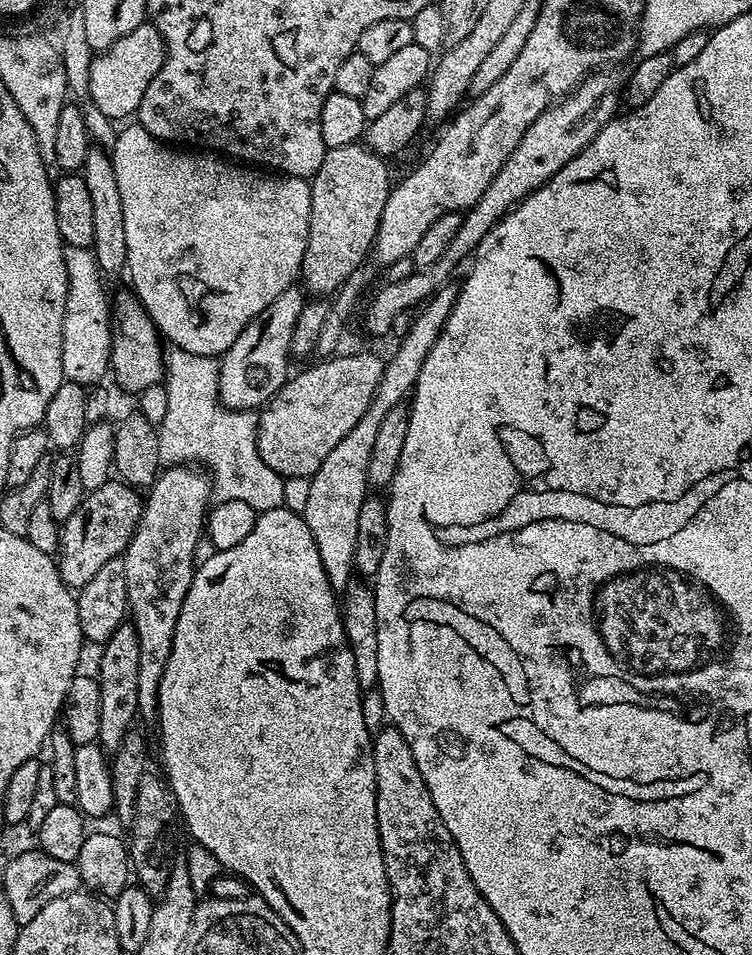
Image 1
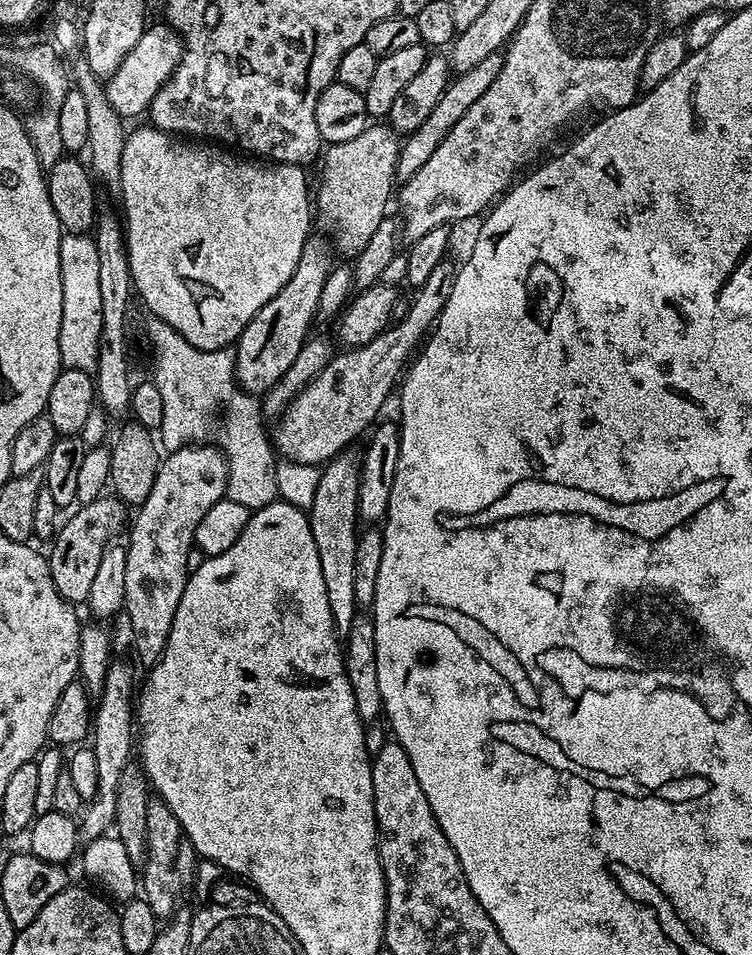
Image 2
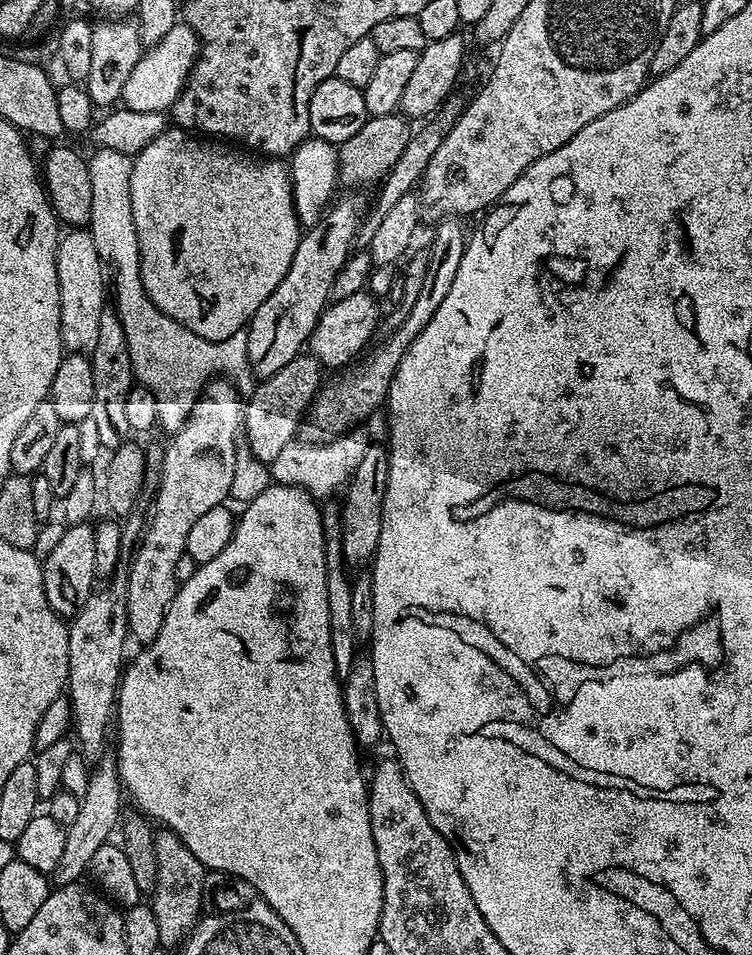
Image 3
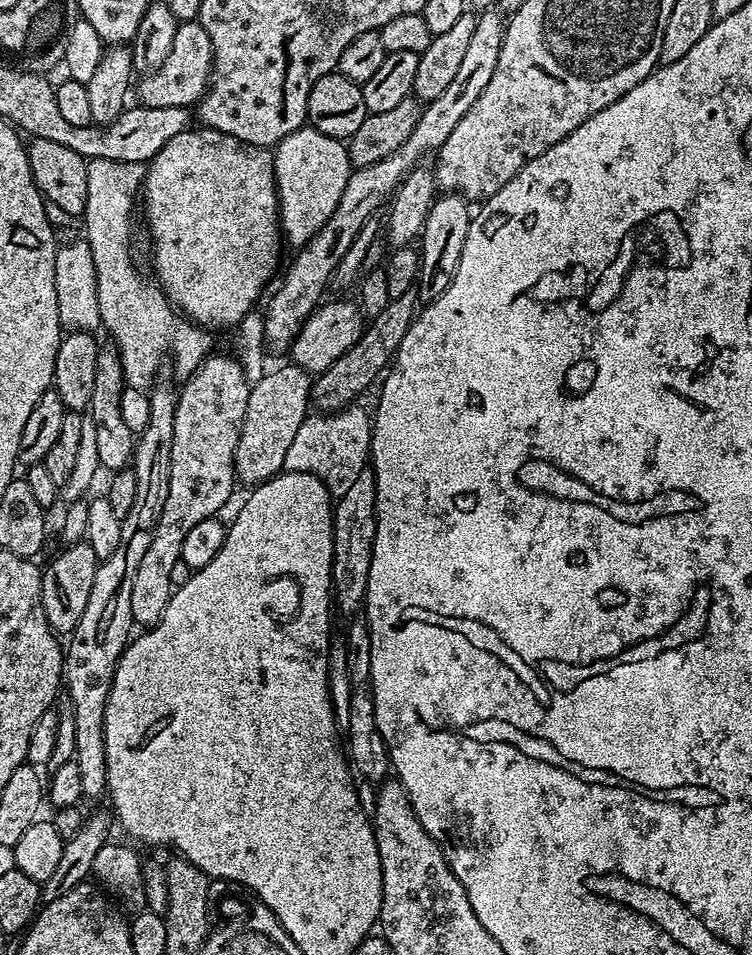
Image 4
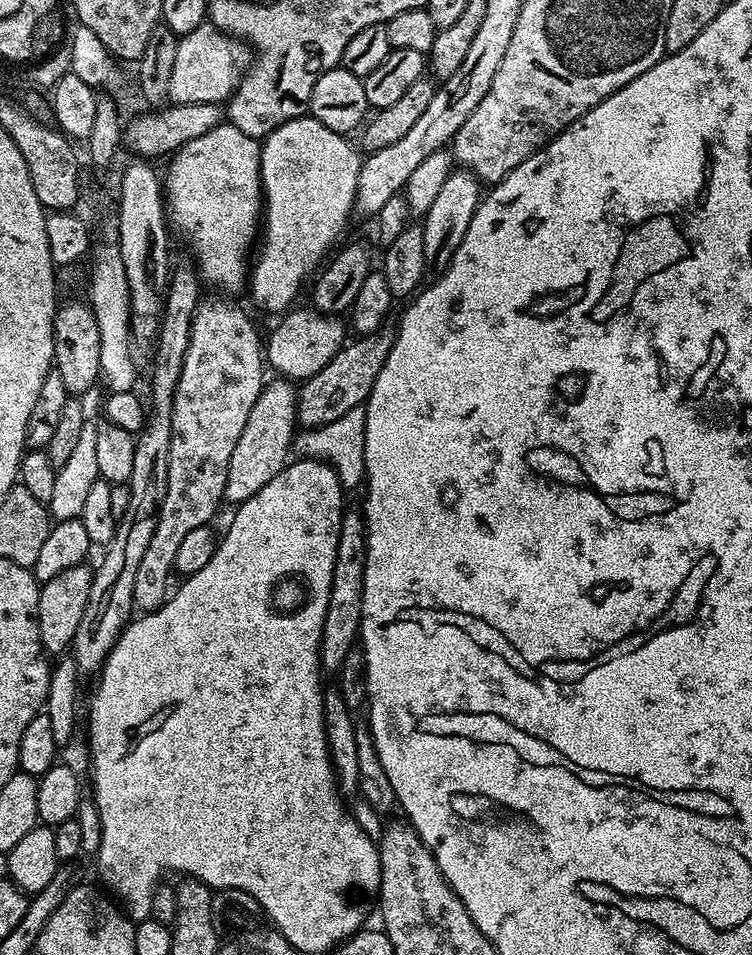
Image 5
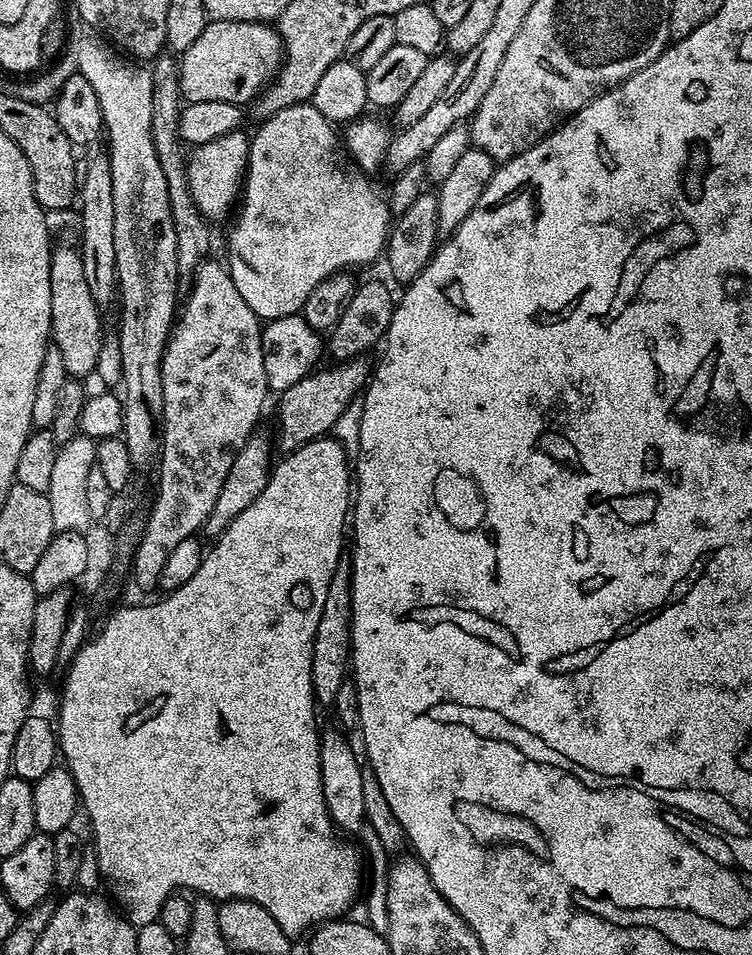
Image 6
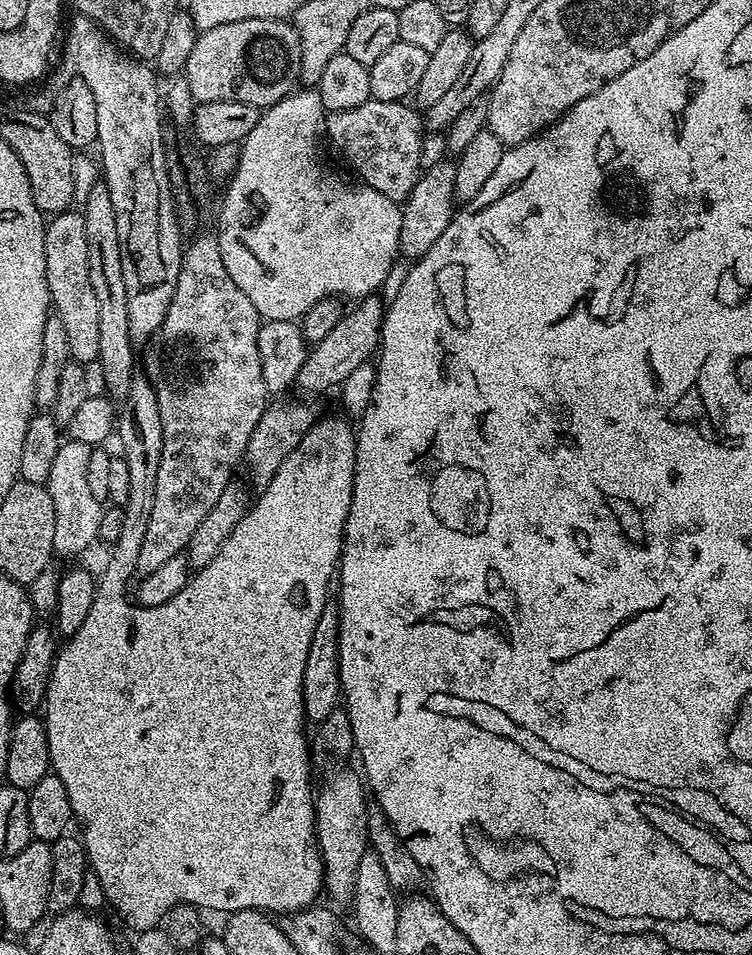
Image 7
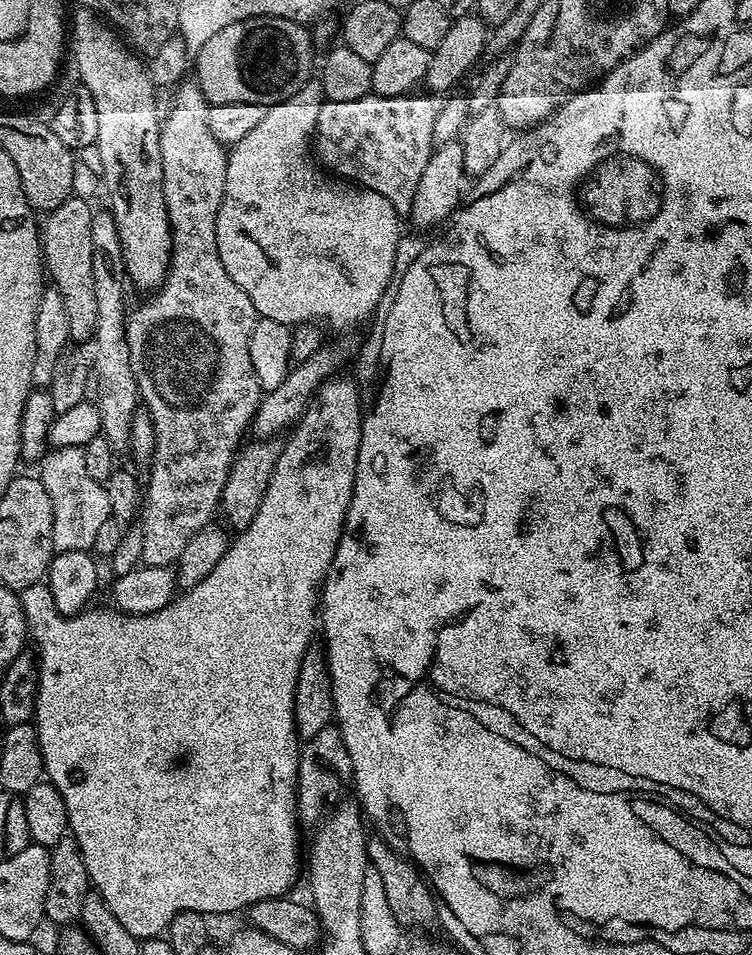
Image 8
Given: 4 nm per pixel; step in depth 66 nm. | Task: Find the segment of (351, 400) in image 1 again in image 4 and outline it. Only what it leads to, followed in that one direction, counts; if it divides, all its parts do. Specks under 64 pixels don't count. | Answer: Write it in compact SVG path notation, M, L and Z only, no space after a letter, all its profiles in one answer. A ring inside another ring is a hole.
M459 194L437 195L436 201L430 206L430 214L426 214L424 231L418 237L420 268L414 287L421 301L427 302L438 298L438 294L442 294L446 286L450 286L454 270L458 270L458 258L462 258L462 246L466 246L466 234L472 221L468 208L469 201Z

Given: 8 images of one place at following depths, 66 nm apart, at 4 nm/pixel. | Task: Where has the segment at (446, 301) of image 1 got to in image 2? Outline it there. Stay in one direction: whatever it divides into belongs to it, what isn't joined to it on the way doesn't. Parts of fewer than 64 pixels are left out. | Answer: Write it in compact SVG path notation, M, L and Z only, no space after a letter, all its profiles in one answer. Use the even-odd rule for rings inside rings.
M341 454L333 456L323 465L320 481L314 491L311 508L307 509L310 530L314 534L314 546L318 546L318 566L322 566L322 579L326 581L326 599L330 602L330 614L334 618L336 634L346 638L350 626L358 615L354 596L354 558L358 537L358 486L360 465L357 457Z

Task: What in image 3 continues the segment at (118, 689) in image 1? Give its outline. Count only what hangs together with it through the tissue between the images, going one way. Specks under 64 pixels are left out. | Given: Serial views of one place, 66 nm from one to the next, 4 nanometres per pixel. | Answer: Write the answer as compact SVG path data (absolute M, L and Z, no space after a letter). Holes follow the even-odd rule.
M105 754L88 774L88 785L86 794L80 797L78 806L78 818L67 829L66 847L58 866L51 872L50 880L53 885L74 884L81 879L80 875L87 873L92 866L94 854L102 850L102 846L113 839L112 831L117 831L122 820L120 812L120 792L122 796L122 785L120 783L120 771L116 765L116 757Z

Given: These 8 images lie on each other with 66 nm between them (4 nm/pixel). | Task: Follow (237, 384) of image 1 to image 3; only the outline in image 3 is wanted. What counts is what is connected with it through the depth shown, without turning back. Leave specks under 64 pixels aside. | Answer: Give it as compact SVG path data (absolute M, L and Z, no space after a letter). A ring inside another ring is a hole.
M344 196L338 200L335 201L336 208L335 204L329 207L321 215L320 221L301 235L298 250L294 250L294 262L290 262L290 270L286 270L286 278L282 278L274 294L270 294L270 298L258 306L248 324L248 357L253 377L278 374L286 362L301 355L318 318L330 303L334 278L338 278L338 270L342 270L348 261L348 243L351 245L355 241L366 208L366 200L364 204L360 196Z

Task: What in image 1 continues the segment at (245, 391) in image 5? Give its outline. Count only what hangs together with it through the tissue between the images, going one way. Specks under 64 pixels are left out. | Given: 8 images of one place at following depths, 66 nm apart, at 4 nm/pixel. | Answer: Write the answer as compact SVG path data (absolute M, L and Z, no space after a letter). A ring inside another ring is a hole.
M192 466L165 467L147 489L144 512L122 557L126 566L130 623L136 628L138 638L138 713L143 719L144 716L152 721L157 719L158 686L162 674L166 674L166 662L170 662L174 626L178 626L178 614L182 614L182 602L186 602L186 590L190 590L192 574L197 567L196 544L205 535L206 513L213 496L209 477L203 471Z

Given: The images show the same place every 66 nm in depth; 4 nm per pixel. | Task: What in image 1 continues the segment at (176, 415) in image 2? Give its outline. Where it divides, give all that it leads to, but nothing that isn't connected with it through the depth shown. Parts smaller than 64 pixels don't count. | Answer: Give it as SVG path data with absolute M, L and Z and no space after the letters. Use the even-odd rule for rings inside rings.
M169 347L164 357L164 375L166 418L162 418L157 434L161 465L203 466L210 473L217 501L250 502L250 506L257 510L281 507L285 477L270 470L258 454L256 435L259 415L252 410L235 412L233 408L224 407L220 401L219 359Z

